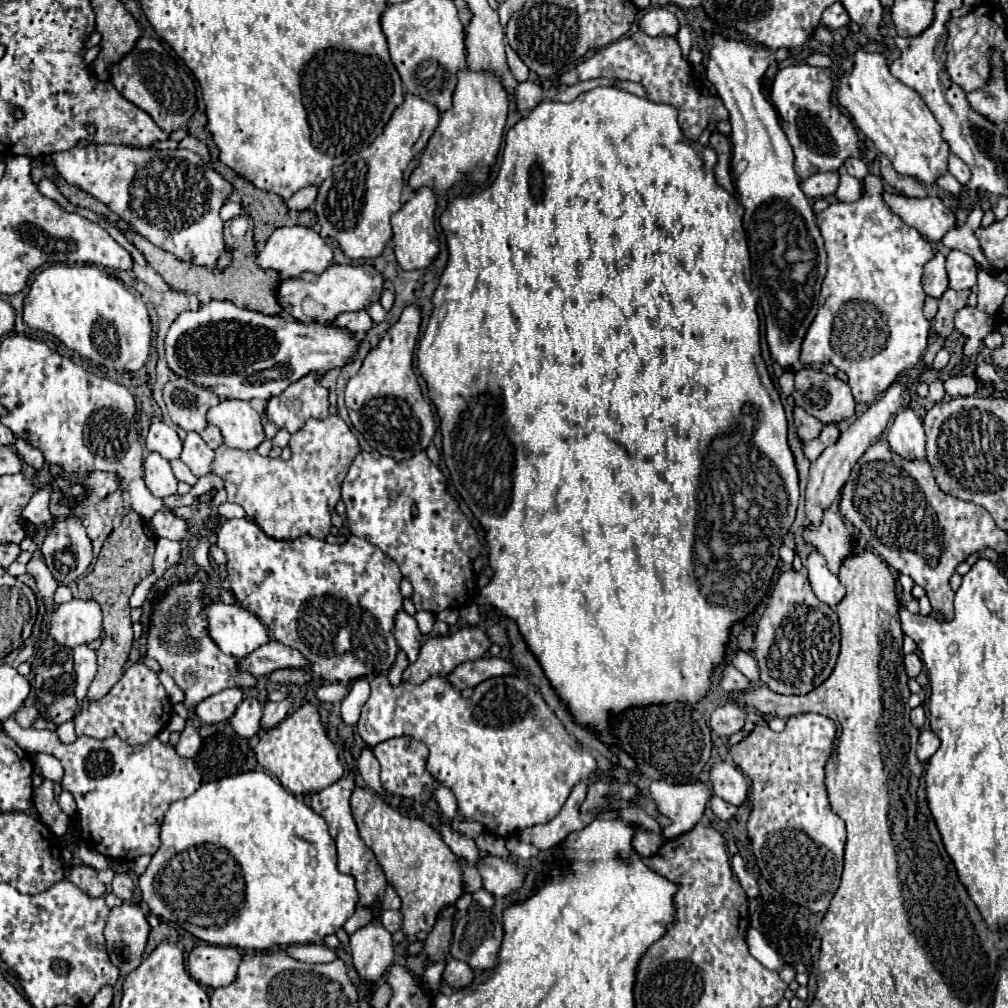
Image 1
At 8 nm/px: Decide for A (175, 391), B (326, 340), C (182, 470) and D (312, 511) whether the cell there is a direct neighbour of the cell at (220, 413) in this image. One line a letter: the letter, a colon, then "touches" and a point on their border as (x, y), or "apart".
A: touches (208, 411)
B: touches (235, 398)
C: apart
D: touches (239, 448)

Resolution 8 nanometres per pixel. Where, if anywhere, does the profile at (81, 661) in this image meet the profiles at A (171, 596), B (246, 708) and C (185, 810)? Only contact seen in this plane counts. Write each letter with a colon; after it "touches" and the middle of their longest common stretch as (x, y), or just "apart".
A: apart
B: apart
C: apart

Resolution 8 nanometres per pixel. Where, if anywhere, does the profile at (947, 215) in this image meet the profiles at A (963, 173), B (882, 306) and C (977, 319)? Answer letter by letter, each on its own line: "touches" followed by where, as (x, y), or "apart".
A: apart
B: touches (903, 220)
C: apart

